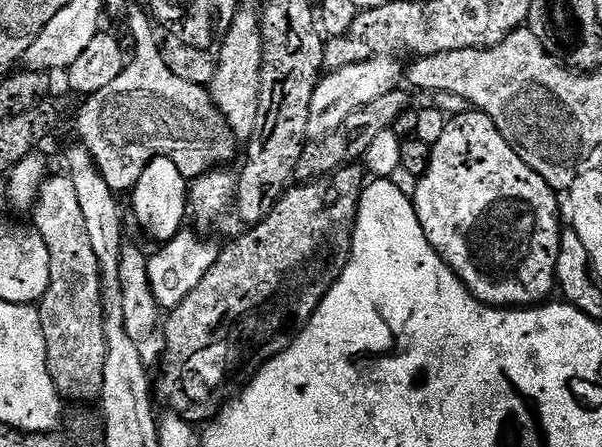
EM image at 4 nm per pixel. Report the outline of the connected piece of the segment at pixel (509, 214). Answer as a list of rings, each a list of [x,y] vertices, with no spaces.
[[[478,111],[457,114],[448,120],[445,131],[441,131],[441,139],[437,139],[437,143],[431,146],[431,162],[428,165],[428,171],[419,178],[419,186],[413,198],[415,210],[417,211],[417,219],[425,231],[425,239],[429,239],[429,243],[435,248],[437,255],[441,255],[443,262],[463,280],[463,286],[477,300],[483,301],[486,305],[496,307],[534,307],[544,304],[550,298],[547,296],[551,292],[553,294],[556,292],[561,235],[565,228],[564,222],[559,222],[558,199],[560,198],[549,187],[549,183],[545,183],[545,179],[541,179],[541,175],[537,175],[532,171],[519,158],[517,151],[513,151],[513,147],[509,147],[509,143],[501,135],[501,131],[497,131],[493,119],[489,119]]]

